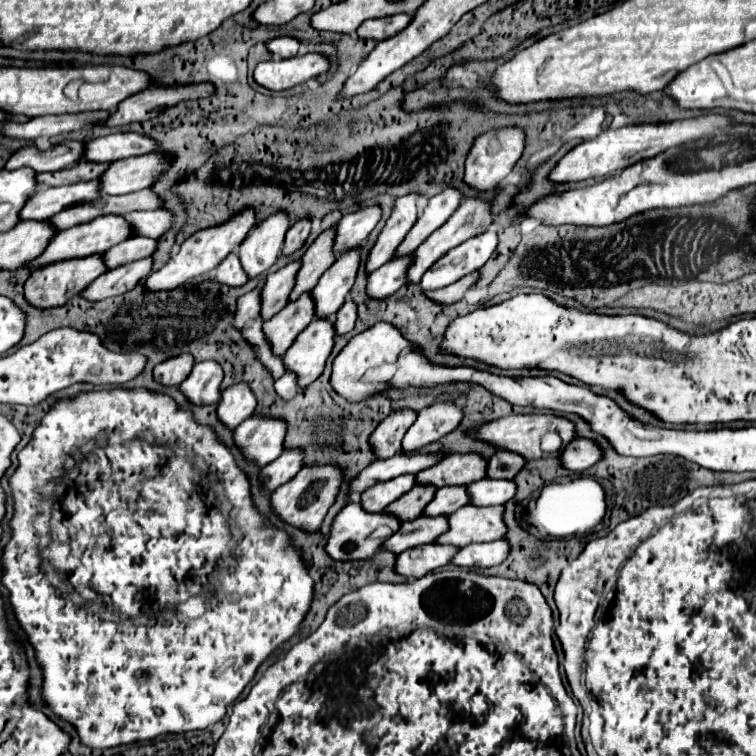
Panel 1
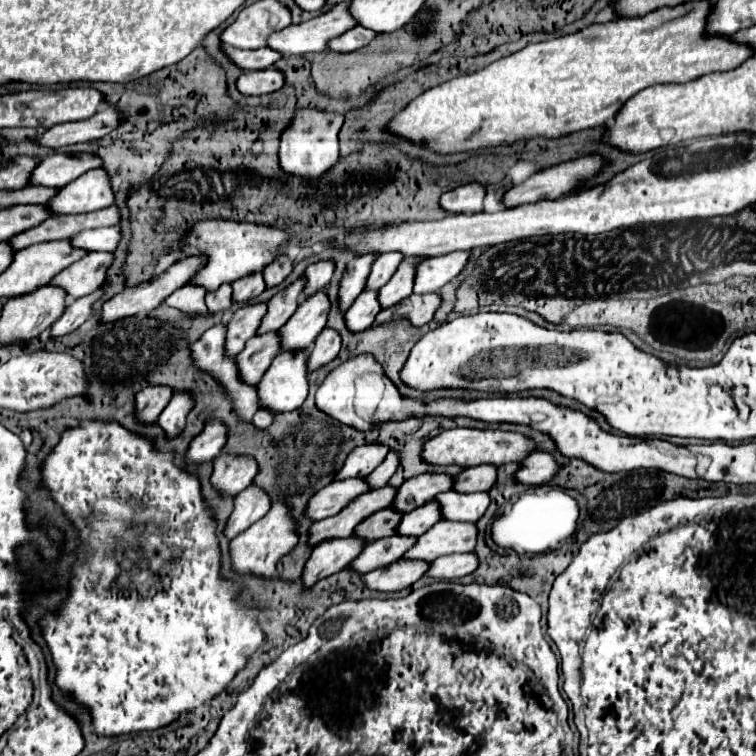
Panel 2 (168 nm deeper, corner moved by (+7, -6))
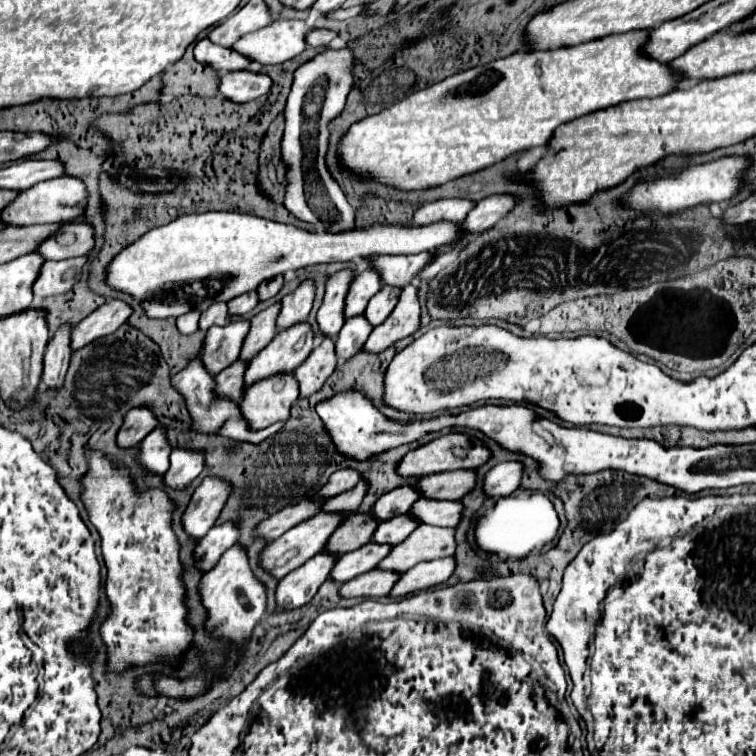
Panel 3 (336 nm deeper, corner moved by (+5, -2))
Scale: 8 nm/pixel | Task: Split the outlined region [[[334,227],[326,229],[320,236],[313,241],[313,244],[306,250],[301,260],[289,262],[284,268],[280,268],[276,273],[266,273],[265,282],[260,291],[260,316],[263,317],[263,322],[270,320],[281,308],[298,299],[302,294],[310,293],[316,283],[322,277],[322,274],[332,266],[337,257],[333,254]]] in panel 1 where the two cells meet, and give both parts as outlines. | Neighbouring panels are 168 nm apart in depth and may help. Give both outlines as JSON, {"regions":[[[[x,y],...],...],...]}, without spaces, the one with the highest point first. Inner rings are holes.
{"regions":[[[[334,227],[326,229],[301,257],[300,271],[296,273],[294,286],[289,293],[289,303],[298,299],[302,294],[310,293],[322,274],[336,261],[337,257],[333,254],[334,237]]],[[[294,260],[276,273],[265,274],[264,286],[260,291],[260,316],[263,317],[263,322],[270,320],[281,308],[289,304],[289,293],[300,266],[301,260]]]]}

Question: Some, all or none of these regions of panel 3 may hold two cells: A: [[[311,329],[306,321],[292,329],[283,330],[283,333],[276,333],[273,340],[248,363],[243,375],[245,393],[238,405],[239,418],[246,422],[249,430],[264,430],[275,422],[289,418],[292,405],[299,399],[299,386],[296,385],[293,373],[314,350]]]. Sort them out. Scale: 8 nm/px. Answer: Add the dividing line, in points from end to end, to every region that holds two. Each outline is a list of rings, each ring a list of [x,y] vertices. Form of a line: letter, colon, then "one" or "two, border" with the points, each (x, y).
A: two, border (292, 374), (272, 376), (259, 380), (245, 390)

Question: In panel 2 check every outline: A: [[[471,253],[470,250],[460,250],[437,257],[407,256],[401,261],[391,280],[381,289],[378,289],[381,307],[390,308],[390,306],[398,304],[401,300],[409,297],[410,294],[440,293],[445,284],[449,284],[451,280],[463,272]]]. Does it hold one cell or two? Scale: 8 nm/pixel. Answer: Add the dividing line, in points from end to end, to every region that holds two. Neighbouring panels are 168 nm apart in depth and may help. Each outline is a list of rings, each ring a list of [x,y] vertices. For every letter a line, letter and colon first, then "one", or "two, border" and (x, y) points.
A: two, border (427, 257), (415, 270), (412, 287), (414, 293)

